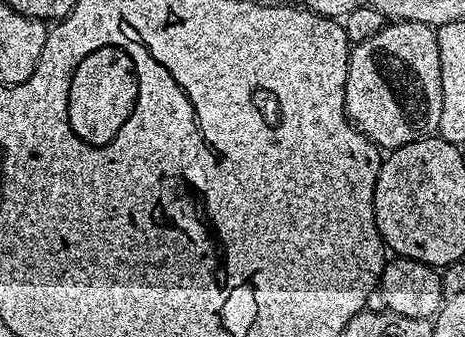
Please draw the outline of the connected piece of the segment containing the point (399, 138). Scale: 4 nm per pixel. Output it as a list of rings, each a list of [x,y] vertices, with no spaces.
[[[399,21],[389,22],[374,37],[355,44],[351,48],[348,57],[348,72],[346,73],[346,89],[344,90],[344,112],[347,113],[353,127],[368,138],[373,145],[391,153],[397,147],[410,145],[419,139],[427,139],[436,131],[438,116],[442,113],[442,67],[438,65],[438,41],[436,40],[436,28],[427,27],[424,23],[402,23]]]

